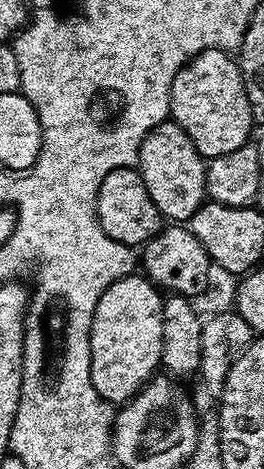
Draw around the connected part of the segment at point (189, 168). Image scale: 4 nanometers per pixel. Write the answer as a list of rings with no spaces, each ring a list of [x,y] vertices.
[[[165,121],[160,123],[142,141],[138,170],[153,198],[154,205],[168,221],[188,221],[206,202],[204,193],[204,156],[194,149],[194,141],[190,141],[177,123]]]

